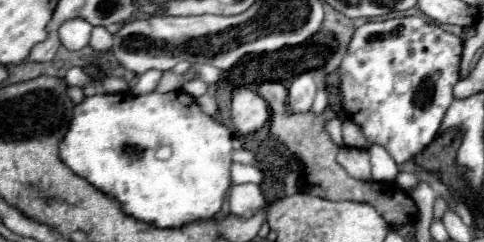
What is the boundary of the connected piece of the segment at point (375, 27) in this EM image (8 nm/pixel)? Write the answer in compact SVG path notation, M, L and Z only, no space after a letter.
M396 17L386 21L370 21L356 29L348 53L340 65L340 91L348 117L354 117L370 143L386 147L398 165L414 159L426 145L432 143L446 109L454 101L452 87L460 79L462 39L446 33L442 27L422 17Z

